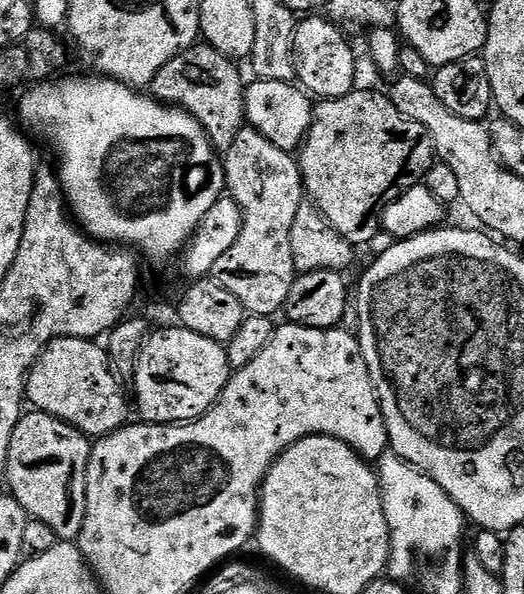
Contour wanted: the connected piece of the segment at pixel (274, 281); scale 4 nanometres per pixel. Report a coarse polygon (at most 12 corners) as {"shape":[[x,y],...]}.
{"shape":[[251,127],[224,149],[239,238],[212,270],[251,316],[295,279],[301,165]]}

